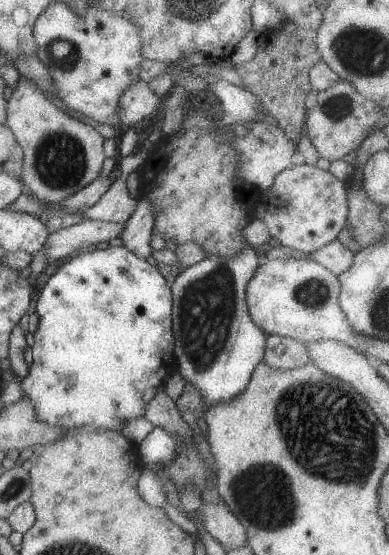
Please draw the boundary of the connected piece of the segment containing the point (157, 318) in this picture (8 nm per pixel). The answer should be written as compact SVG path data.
M107 247L103 250L93 250L63 262L57 271L45 282L39 290L35 312L38 323L33 333L31 346L32 362L28 365L27 374L18 381L22 398L27 399L33 407L35 416L39 421L59 427L65 431L88 429L97 432L104 430L119 432L125 422L144 416L145 405L161 389L164 379L176 370L176 361L172 350L174 349L174 336L172 331L172 294L170 285L163 275L151 266L147 259L143 260L125 247Z

